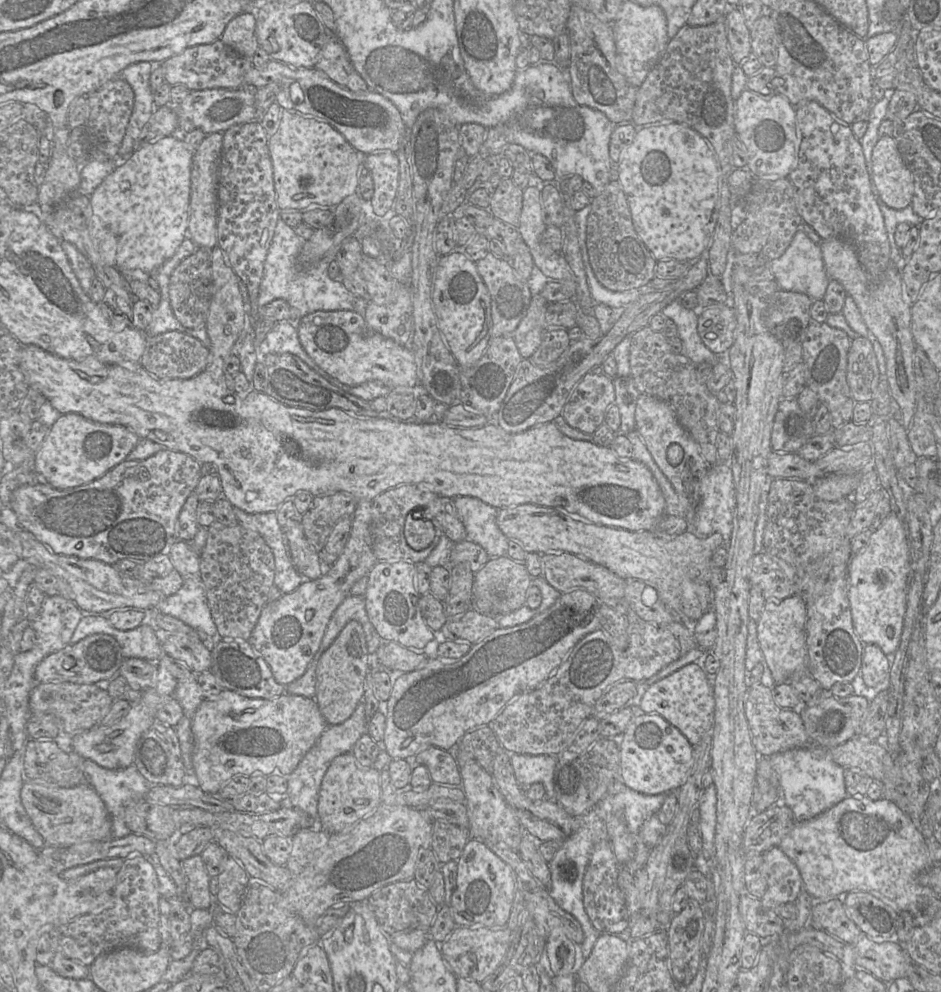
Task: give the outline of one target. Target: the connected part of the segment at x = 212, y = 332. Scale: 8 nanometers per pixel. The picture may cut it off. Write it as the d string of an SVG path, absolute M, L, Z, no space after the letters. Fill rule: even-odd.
M216 245L213 249L211 249L211 273L212 273L212 299L211 299L211 304L210 304L209 311L208 311L208 316L207 316L207 319L206 319L206 322L205 322L206 331L207 331L207 334L208 334L209 339L210 339L210 348L209 348L210 354L209 354L209 358L208 358L208 364L207 364L205 370L203 372L201 372L200 374L198 374L198 375L196 375L196 376L194 376L193 378L190 378L190 379L159 379L159 378L155 378L154 376L149 374L142 366L137 366L137 365L107 365L107 364L103 364L103 363L99 362L93 356L88 356L83 361L78 362L78 361L75 361L75 360L65 359L65 358L59 357L57 355L54 355L54 354L52 354L50 352L47 352L47 351L43 350L42 348L40 348L38 346L27 345L27 346L23 346L22 350L21 350L21 370L22 370L23 374L24 374L24 377L25 377L25 380L27 382L28 387L39 391L46 398L46 400L57 411L59 411L61 414L76 413L76 414L79 414L81 416L83 416L84 418L86 418L86 419L88 419L90 421L96 422L96 423L110 424L110 425L121 425L121 426L124 426L124 427L130 429L131 431L133 431L140 439L150 440L150 441L152 441L152 442L154 442L156 444L161 445L164 449L167 449L167 450L178 451L178 452L182 452L184 454L187 454L188 456L192 457L193 459L195 459L200 464L202 464L202 463L215 464L217 466L218 473L219 473L219 478L220 478L221 485L222 485L222 496L224 498L226 498L234 507L237 507L237 508L239 508L239 509L241 509L241 510L243 510L243 511L245 511L247 513L276 512L278 510L278 508L287 499L290 499L290 498L293 499L293 496L295 496L300 491L307 491L307 492L311 493L314 497L321 496L321 495L327 495L327 494L331 494L331 493L335 493L335 492L344 492L344 493L349 493L349 494L353 495L357 499L357 501L360 501L360 500L373 501L376 497L381 495L383 492L385 492L385 491L387 491L387 490L389 490L391 488L395 488L397 486L400 486L400 485L425 484L425 485L429 486L439 496L448 497L448 498L452 498L452 499L454 499L456 497L459 497L459 496L475 497L475 498L483 501L484 503L486 503L486 504L488 504L488 505L490 505L492 507L495 507L498 510L502 509L502 508L509 508L509 507L512 507L512 506L518 506L518 505L522 505L522 504L535 504L535 505L544 506L544 507L551 507L551 508L556 509L558 511L566 511L567 514L569 514L569 515L571 515L571 516L573 516L575 518L585 520L585 521L590 522L590 523L603 525L603 526L614 527L614 528L620 528L620 529L625 529L625 530L628 530L628 531L635 531L635 532L651 531L654 528L654 526L656 525L656 523L659 521L659 519L665 514L664 513L665 499L663 497L662 492L661 492L656 480L654 479L651 471L644 464L642 464L641 462L639 462L639 461L637 461L635 459L621 459L620 457L618 457L616 455L616 453L610 447L601 447L601 446L598 446L598 445L594 444L591 441L574 440L572 438L569 438L568 436L564 435L558 429L558 427L556 426L556 424L553 421L552 422L547 422L547 423L544 423L544 424L540 424L540 425L536 425L536 426L534 426L532 428L529 428L529 429L527 429L527 430L525 430L523 432L520 432L520 433L513 433L512 434L512 433L507 433L506 431L504 431L498 425L495 416L491 417L490 418L491 420L488 422L488 424L486 424L486 425L484 425L482 427L463 428L463 427L448 426L448 425L445 425L445 424L443 424L441 422L418 422L416 420L402 421L400 419L397 419L397 418L393 417L387 411L380 412L379 415L376 416L376 417L364 417L364 416L351 415L350 413L347 413L346 411L338 409L338 408L331 408L331 409L327 409L327 410L324 410L324 411L311 411L309 409L301 409L301 408L297 408L297 407L289 407L289 406L286 406L286 405L282 404L281 402L278 402L278 401L272 399L271 397L269 397L264 392L258 392L258 391L255 391L254 389L252 391L250 391L244 398L239 397L237 393L231 392L230 390L228 390L226 385L225 385L225 382L224 382L224 373L225 373L224 364L225 364L226 359L232 353L235 352L235 347L237 345L239 337L241 336L242 332L244 330L246 330L248 315L247 315L247 310L245 309L245 305L244 305L244 302L243 302L243 299L242 299L242 294L240 293L240 290L239 290L238 276L233 271L233 269L230 266L225 254L223 253L223 251L221 250L221 248L218 245ZM155 430L161 430L161 431L166 432L168 434L168 439L167 440L159 439L154 434Z

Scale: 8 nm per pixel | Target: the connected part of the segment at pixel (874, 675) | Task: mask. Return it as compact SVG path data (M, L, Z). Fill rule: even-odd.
M866 644L863 648L860 676L869 688L888 680L891 663L880 647Z

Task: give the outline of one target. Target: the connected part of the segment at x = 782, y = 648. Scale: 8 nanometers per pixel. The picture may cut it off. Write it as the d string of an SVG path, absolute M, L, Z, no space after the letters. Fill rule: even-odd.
M795 594L780 601L766 601L757 621L757 638L775 684L788 682L797 669L807 668L806 603L803 597Z

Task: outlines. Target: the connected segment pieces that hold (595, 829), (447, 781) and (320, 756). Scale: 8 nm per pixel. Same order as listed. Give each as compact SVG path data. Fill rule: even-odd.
M594 809L575 818L577 818L577 828L560 844L556 854L548 862L551 881L547 888L554 901L580 923L584 934L584 939L580 945L583 957L586 959L592 952L592 948L601 933L593 926L583 905L583 877L595 846L601 841L608 841L608 833L605 823Z
M429 746L415 755L416 762L424 765L431 780L447 786L461 786L462 777L453 751Z
M361 701L346 721L337 725L328 725L315 745L299 762L296 769L288 776L285 776L288 781L287 793L283 797L285 802L310 818L317 819L320 788L331 762L337 756L352 751L355 743L363 734L367 733L368 722L365 716L364 703Z

